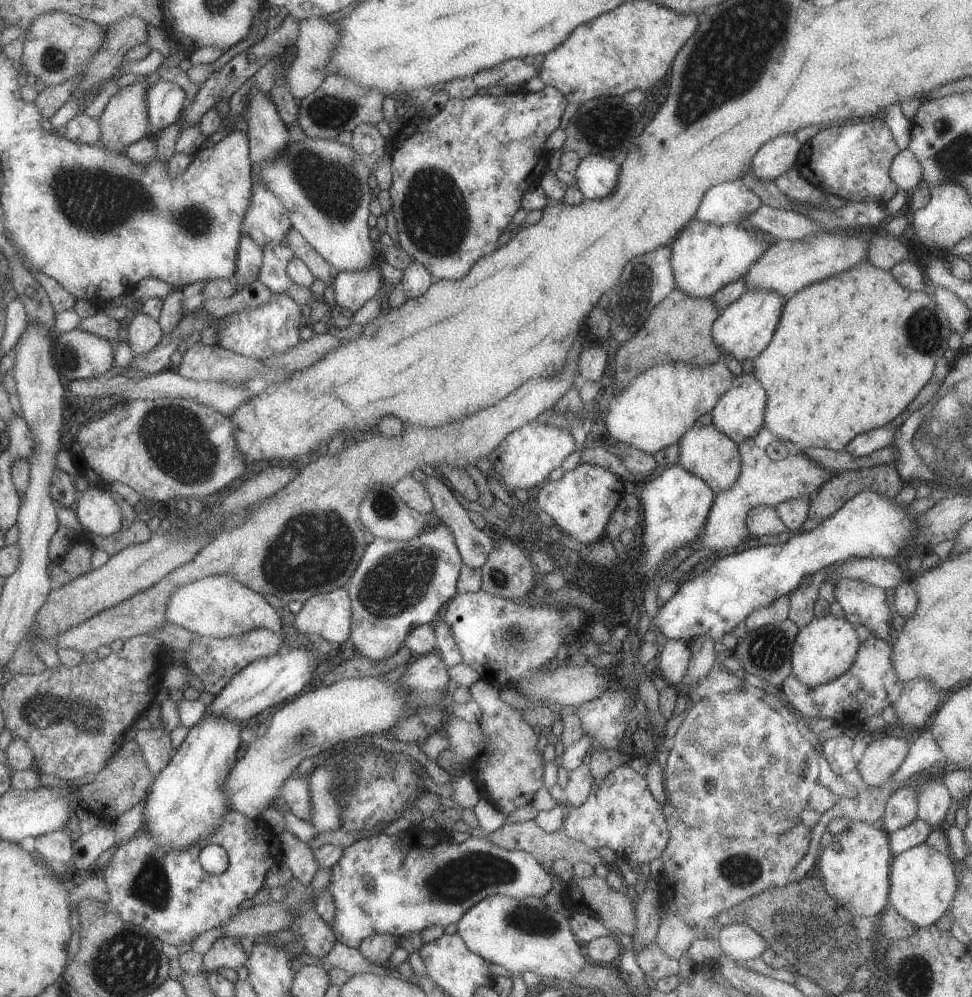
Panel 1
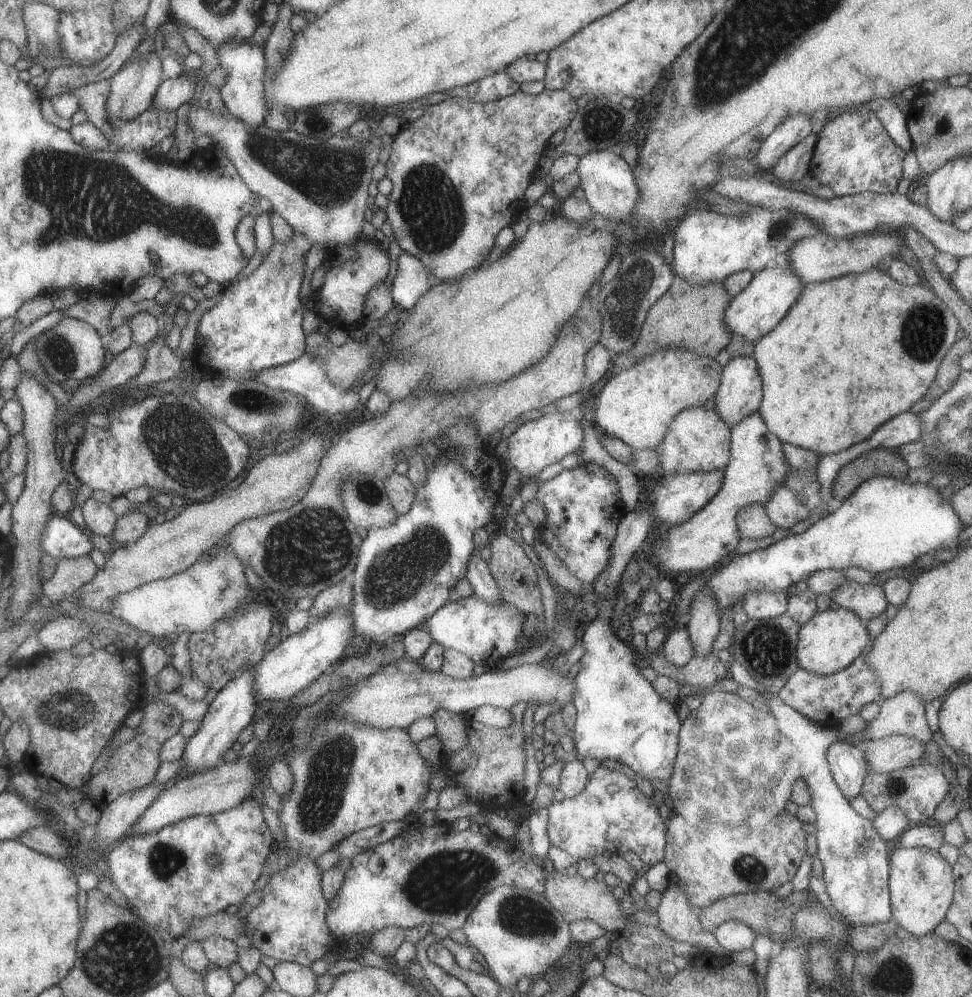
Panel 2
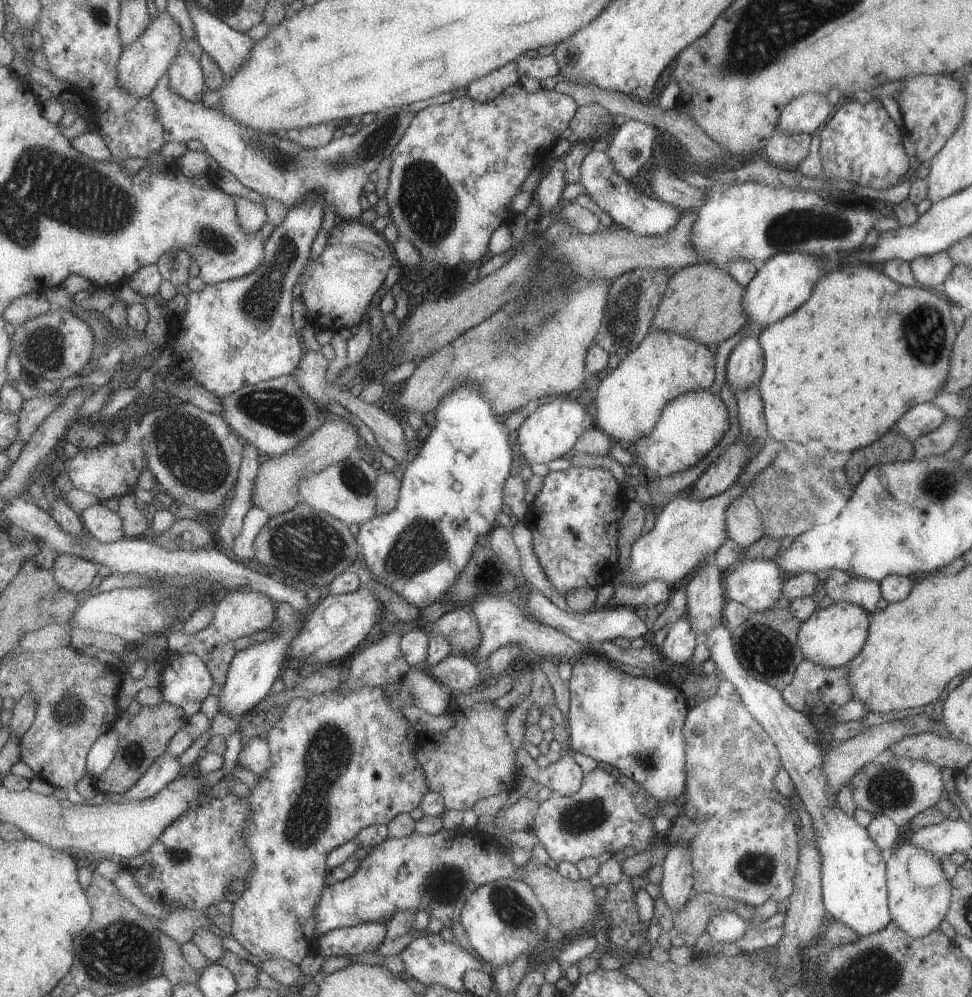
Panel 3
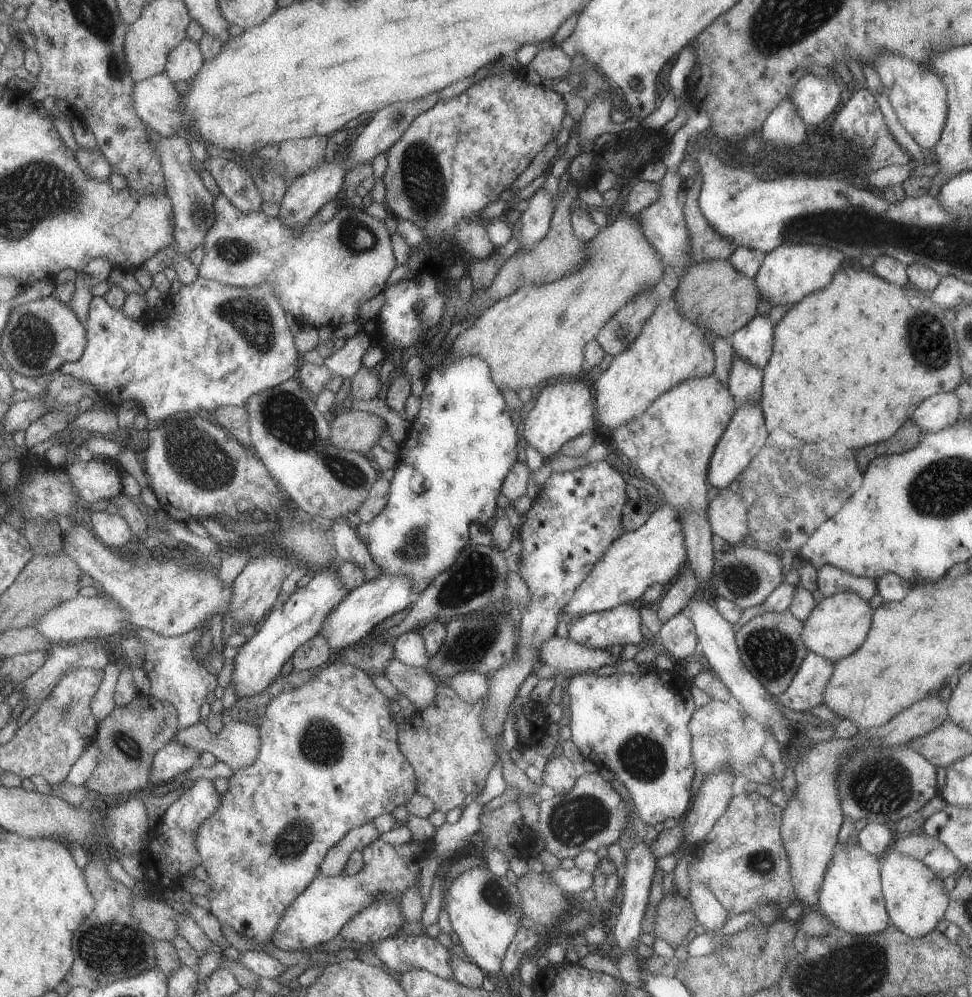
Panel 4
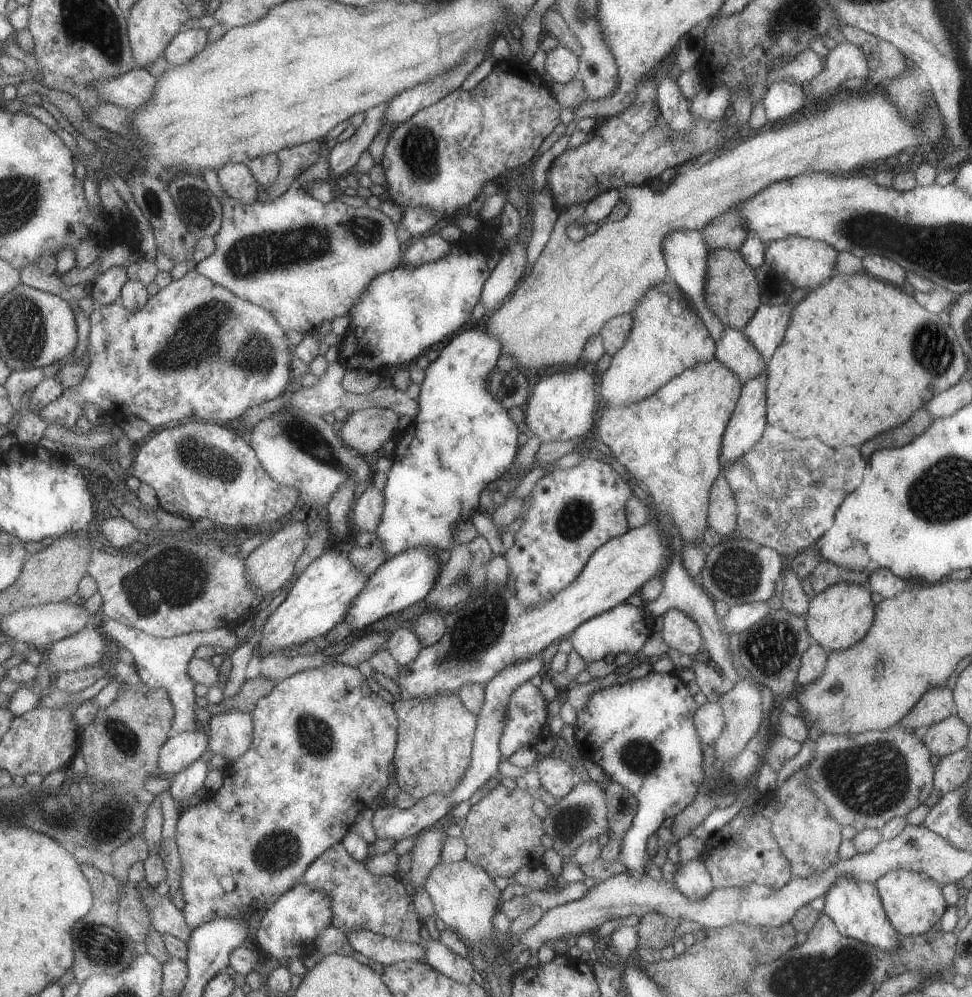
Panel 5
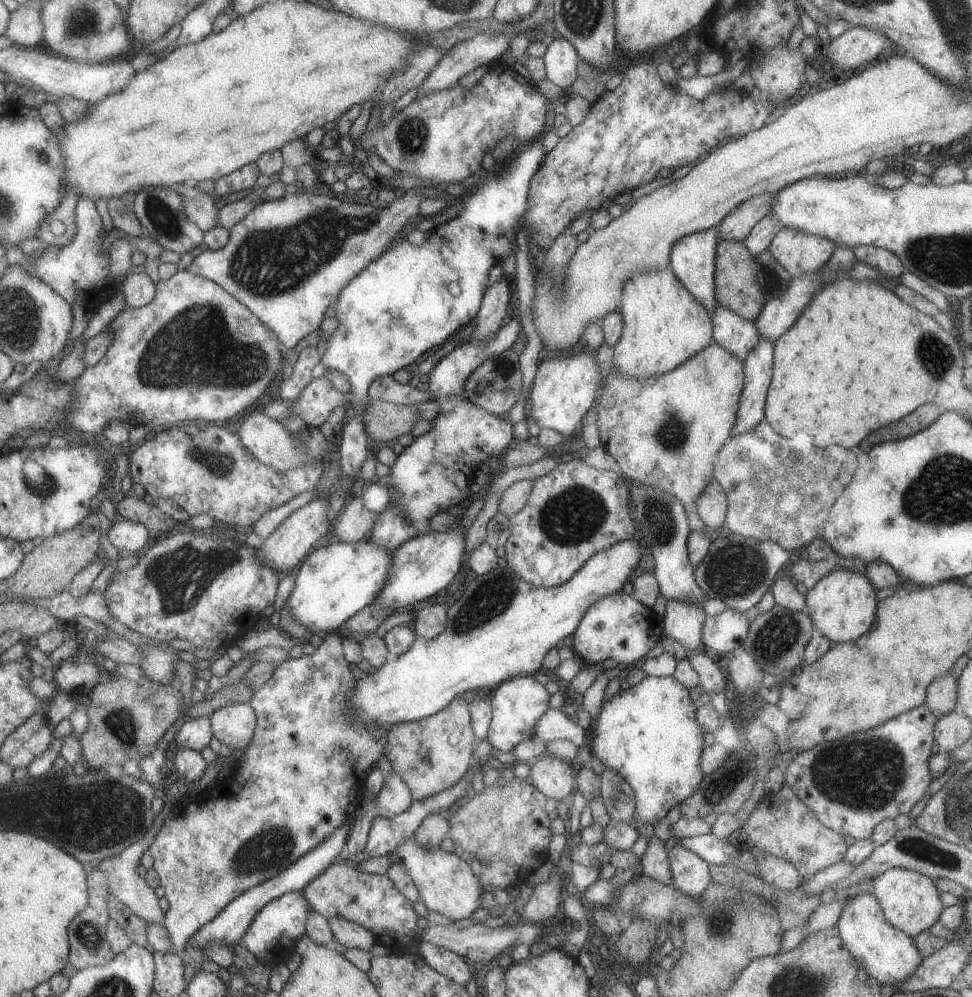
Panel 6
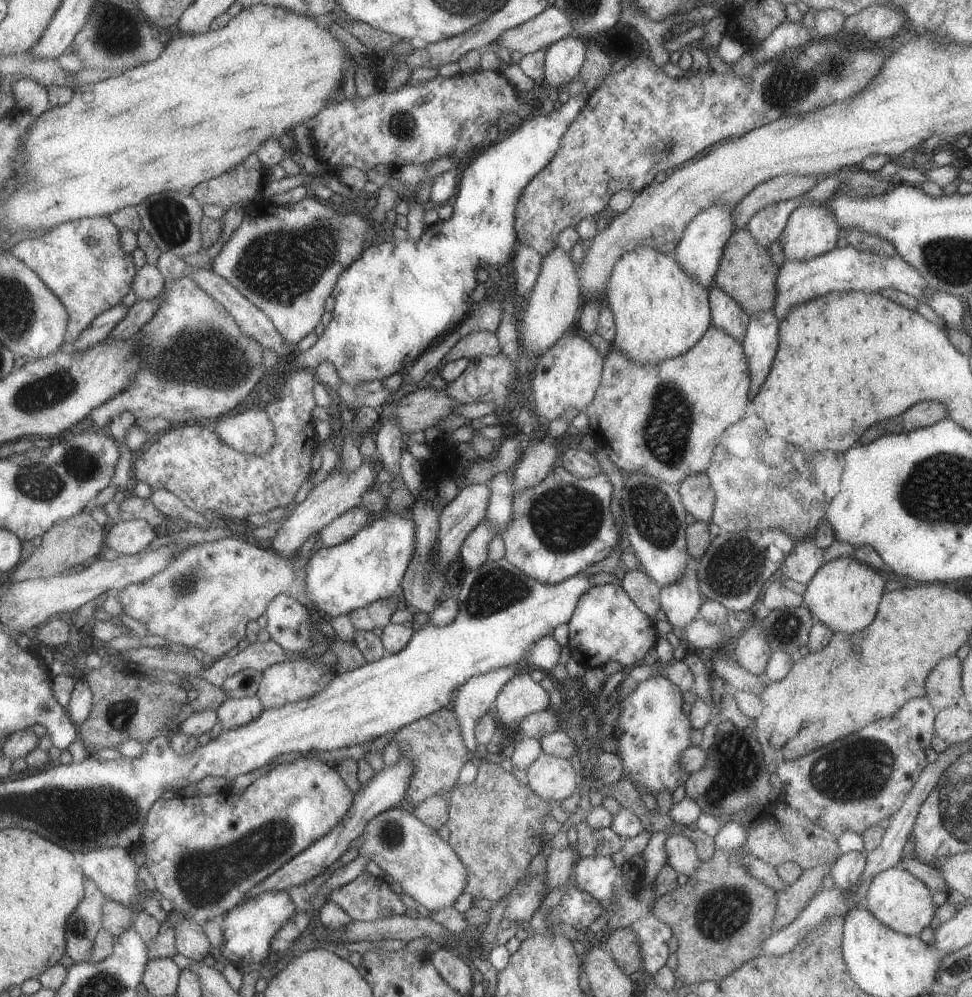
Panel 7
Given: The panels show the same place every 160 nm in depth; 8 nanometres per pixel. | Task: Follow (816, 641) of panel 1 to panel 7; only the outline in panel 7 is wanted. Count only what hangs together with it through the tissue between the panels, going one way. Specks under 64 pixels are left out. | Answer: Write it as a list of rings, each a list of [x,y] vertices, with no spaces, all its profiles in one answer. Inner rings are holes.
[[[841,556],[825,562],[812,580],[805,585],[802,598],[804,606],[813,616],[814,621],[825,624],[832,631],[851,634],[860,632],[875,618],[881,596],[884,594],[886,578],[875,568],[861,564],[853,556]]]

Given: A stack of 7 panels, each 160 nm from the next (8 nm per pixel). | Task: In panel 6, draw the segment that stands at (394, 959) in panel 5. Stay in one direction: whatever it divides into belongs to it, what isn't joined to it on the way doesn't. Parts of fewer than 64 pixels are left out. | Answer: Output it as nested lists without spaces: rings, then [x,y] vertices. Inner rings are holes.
[[[343,917],[328,918],[328,923],[334,936],[334,942],[345,948],[359,948],[359,950],[369,952],[371,947],[377,944],[375,937],[368,930]]]

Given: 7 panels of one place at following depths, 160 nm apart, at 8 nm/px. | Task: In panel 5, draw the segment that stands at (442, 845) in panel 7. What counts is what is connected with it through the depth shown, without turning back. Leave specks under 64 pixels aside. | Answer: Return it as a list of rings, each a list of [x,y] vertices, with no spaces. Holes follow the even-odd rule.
[[[467,860],[461,862],[437,863],[427,875],[424,889],[430,896],[436,918],[442,920],[447,929],[455,932],[469,942],[469,958],[473,958],[473,966],[483,974],[487,961],[482,955],[482,941],[487,941],[498,934],[491,925],[491,920],[500,905],[501,891],[495,887],[492,878],[480,866]]]

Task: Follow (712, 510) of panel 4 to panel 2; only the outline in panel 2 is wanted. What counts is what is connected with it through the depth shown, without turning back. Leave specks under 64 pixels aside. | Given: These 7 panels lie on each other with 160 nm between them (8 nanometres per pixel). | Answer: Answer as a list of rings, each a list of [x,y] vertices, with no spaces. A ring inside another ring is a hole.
[[[751,503],[740,508],[735,520],[740,536],[751,539],[771,536],[776,528],[766,515],[764,506],[759,503]]]

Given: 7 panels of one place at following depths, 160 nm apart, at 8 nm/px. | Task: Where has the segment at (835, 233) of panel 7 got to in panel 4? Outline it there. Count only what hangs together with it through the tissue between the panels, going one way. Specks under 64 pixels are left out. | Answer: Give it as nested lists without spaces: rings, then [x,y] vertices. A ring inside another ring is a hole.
[[[779,245],[762,255],[761,266],[755,274],[754,286],[760,300],[767,301],[771,307],[777,304],[793,306],[805,295],[825,288],[833,278],[834,272],[845,262],[845,256],[838,250],[819,245]]]

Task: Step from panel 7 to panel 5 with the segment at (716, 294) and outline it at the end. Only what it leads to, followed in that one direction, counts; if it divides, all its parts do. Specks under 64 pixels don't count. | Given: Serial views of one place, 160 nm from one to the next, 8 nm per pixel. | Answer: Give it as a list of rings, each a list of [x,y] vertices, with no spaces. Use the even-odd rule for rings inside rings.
[[[725,326],[715,343],[714,358],[730,370],[741,385],[757,374],[761,375],[767,363],[740,330]]]

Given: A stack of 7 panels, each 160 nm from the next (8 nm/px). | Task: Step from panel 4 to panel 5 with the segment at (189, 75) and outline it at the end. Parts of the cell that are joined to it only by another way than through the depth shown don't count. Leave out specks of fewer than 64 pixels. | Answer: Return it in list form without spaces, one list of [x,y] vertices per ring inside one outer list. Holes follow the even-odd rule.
[[[182,29],[163,52],[167,66],[181,66],[191,60],[207,45],[206,31],[203,29]]]

